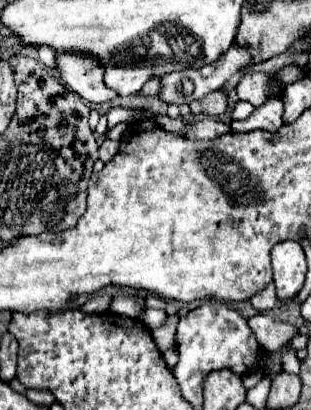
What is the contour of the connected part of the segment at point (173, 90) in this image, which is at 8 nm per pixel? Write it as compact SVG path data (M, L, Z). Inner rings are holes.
M232 45L216 63L204 65L200 69L184 69L178 73L164 75L160 79L160 101L164 103L190 103L194 99L202 99L210 91L220 89L234 73L240 71L248 63L248 51L244 47Z

